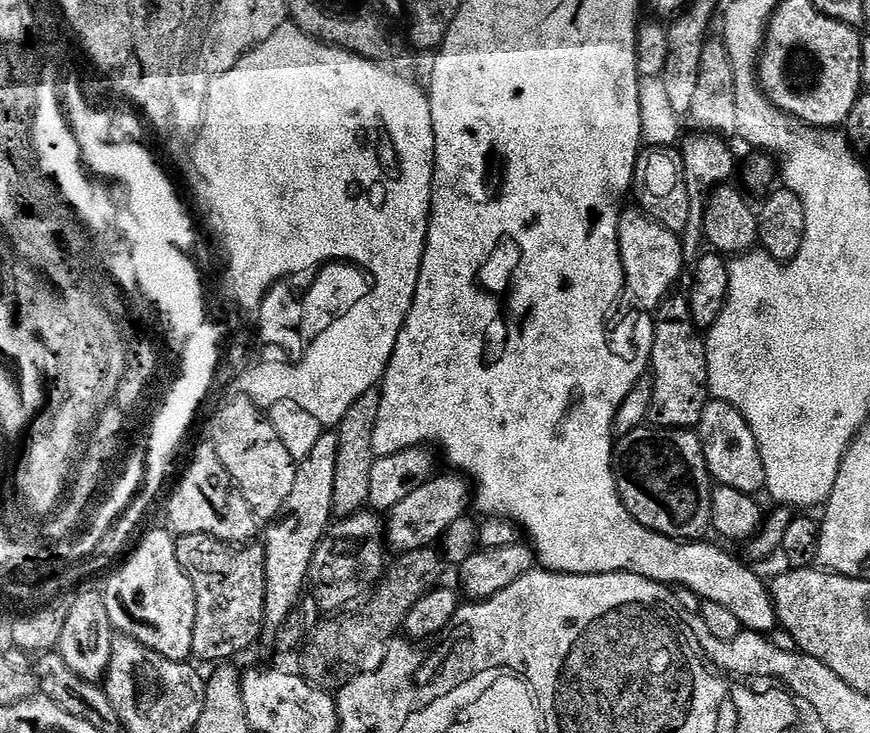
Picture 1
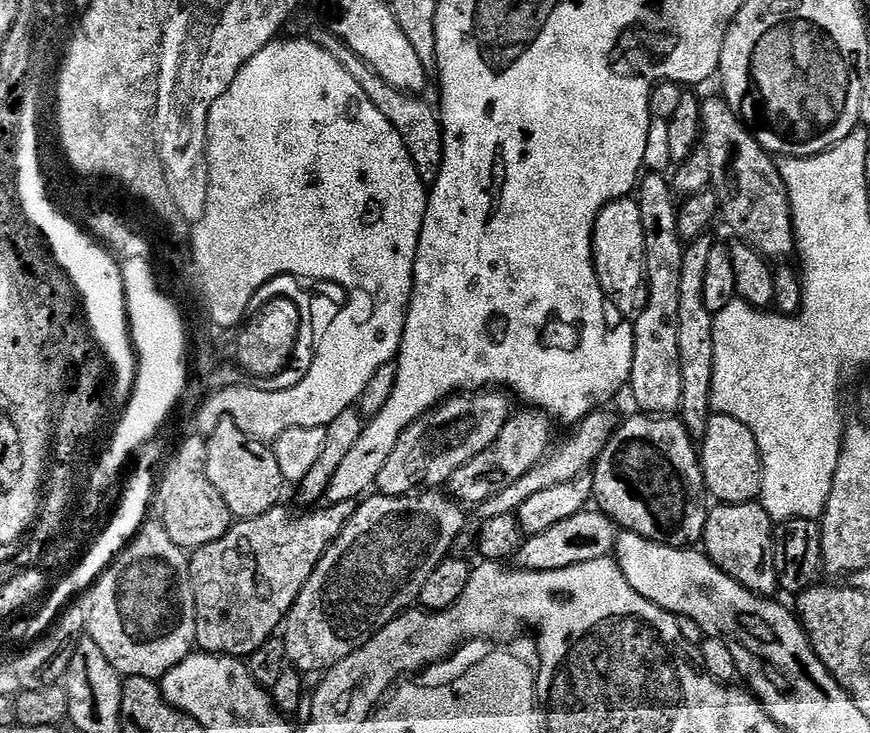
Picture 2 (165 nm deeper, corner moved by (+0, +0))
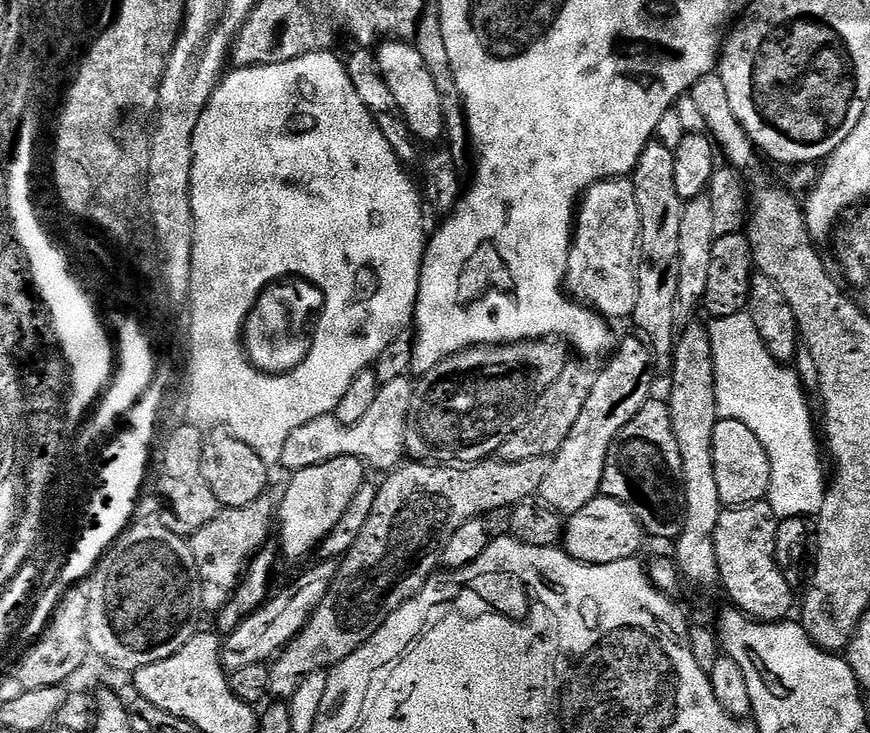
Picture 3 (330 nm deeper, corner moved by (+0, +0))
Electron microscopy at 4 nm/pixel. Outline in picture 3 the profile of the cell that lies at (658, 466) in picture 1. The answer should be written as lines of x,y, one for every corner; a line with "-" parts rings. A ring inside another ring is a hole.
650,398
622,426
608,451
602,474
601,496
622,502
638,518
649,537
675,541
684,529
684,475
678,442
672,433
672,415
663,399

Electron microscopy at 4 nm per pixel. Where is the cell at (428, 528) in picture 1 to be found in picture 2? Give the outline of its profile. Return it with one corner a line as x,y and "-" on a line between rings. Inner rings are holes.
539,410
520,411
508,417
506,426
502,426
502,434
498,434
495,442
486,446
482,454
474,454
470,462
454,470
446,488
461,505
485,504
490,498
494,498
494,494
506,490
506,486
514,485
514,482
517,482
548,455
554,444
554,439
552,440
553,417

